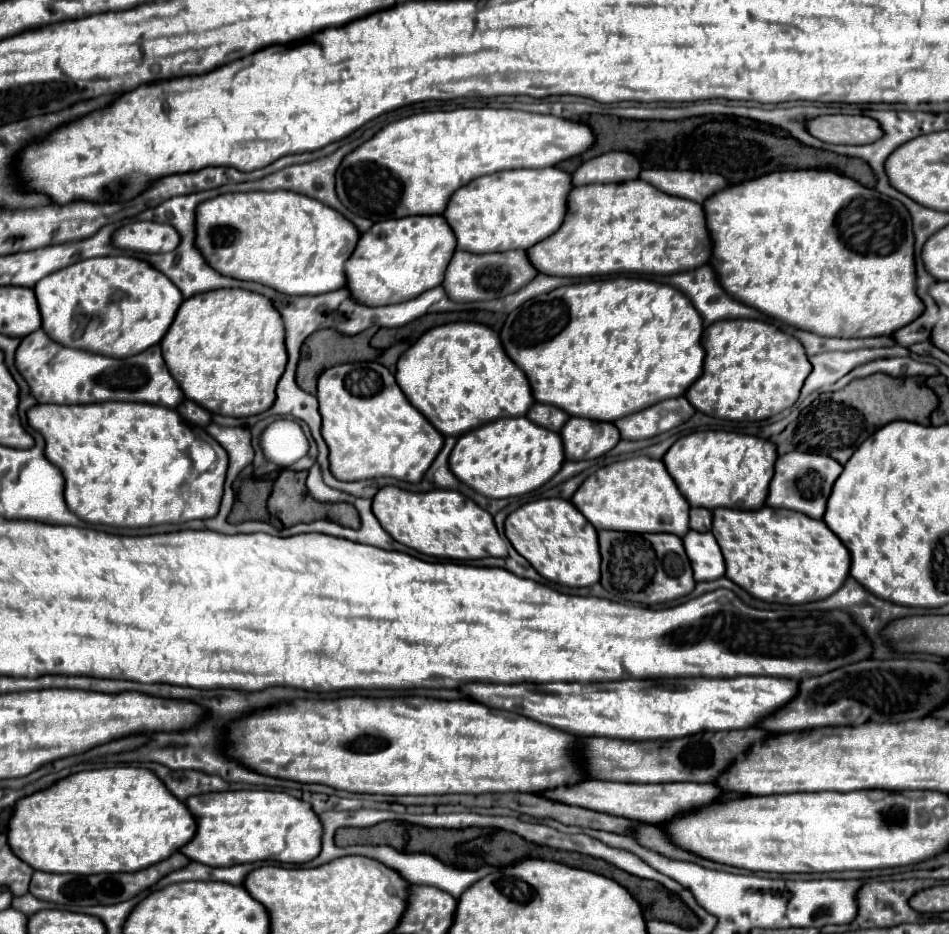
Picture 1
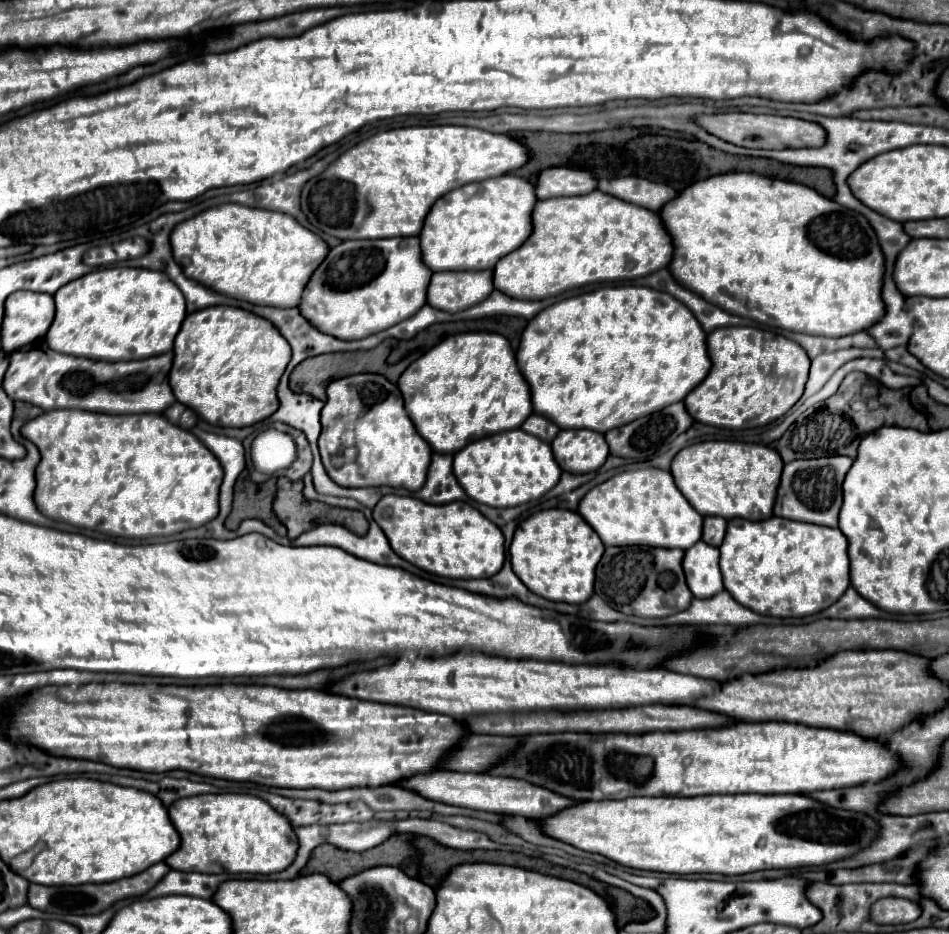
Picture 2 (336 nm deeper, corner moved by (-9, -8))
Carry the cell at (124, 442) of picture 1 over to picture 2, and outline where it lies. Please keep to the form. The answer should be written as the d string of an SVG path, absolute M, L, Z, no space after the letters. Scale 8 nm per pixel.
M50 410L40 414L38 418L26 422L22 426L22 436L32 440L42 460L36 468L36 506L38 510L54 520L62 520L74 526L82 528L96 528L114 536L130 536L130 538L146 538L146 536L170 536L182 530L204 526L206 522L214 520L218 516L218 490L224 478L222 466L218 458L188 430L182 430L180 426L174 426L172 422L166 422L164 414L128 414L128 416L116 416L116 414L102 414L102 412L82 412L82 410Z

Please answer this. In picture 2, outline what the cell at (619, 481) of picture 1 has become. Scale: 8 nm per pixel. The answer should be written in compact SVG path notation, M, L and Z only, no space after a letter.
M660 468L628 470L612 476L610 480L594 486L580 500L578 512L596 530L604 546L662 546L662 548L688 550L702 536L702 516L690 506L690 502L686 502L682 492L676 488L672 474Z

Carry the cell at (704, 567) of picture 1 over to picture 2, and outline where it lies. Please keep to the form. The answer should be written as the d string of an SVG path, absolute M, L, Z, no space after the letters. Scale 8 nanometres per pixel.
M702 540L696 542L690 550L686 550L684 556L686 582L696 598L710 598L724 590L718 558L720 558L718 548Z

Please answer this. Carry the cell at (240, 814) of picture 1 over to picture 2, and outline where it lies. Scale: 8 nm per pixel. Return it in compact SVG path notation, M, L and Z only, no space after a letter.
M200 794L180 798L168 808L182 844L166 864L182 872L206 874L270 874L290 866L298 852L298 836L266 800L250 794Z

